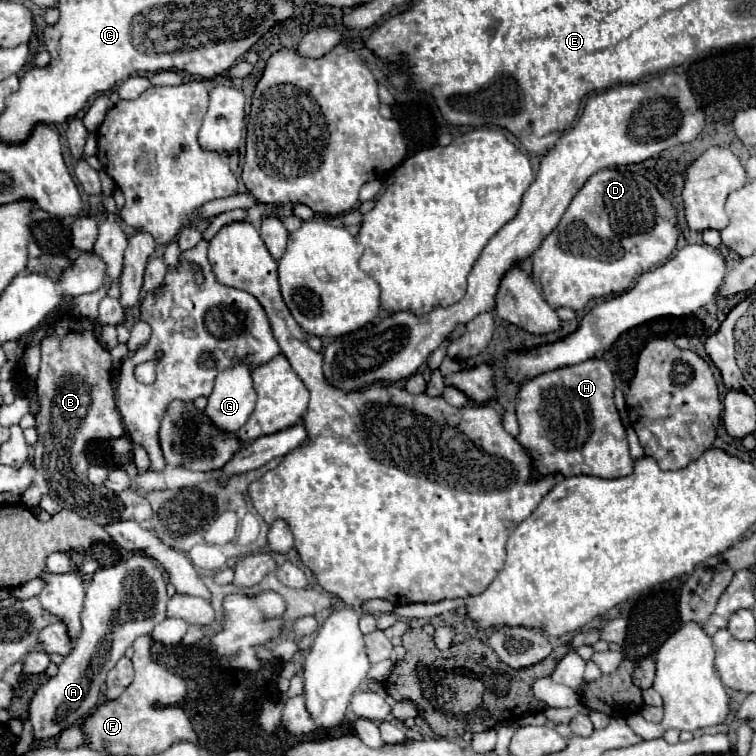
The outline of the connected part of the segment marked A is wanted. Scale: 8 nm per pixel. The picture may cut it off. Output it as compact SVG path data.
M136 552L110 568L96 570L84 598L80 640L60 664L58 674L44 682L30 702L30 722L36 740L52 738L64 728L82 722L84 716L98 706L100 686L108 670L124 656L126 648L132 646L136 638L148 634L166 618L166 602L168 594L162 570L156 560L144 552Z

